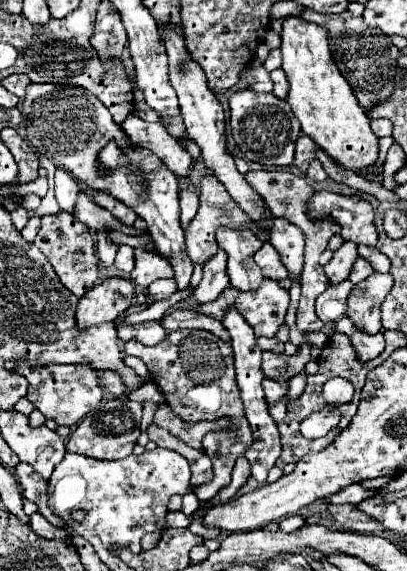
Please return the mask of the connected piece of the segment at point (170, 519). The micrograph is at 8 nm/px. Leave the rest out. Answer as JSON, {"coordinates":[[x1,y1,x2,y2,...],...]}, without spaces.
{"coordinates":[[169,511,166,518,169,528,187,528,194,516,187,516,182,511]]}

